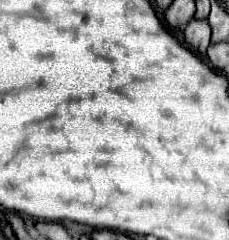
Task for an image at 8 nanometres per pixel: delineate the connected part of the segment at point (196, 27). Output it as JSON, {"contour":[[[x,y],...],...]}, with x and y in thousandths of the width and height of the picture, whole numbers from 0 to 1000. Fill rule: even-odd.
{"contour":[[[834,79],[799,146],[808,146],[808,179],[878,238],[895,238],[895,213],[921,171],[921,104],[895,79]]]}

